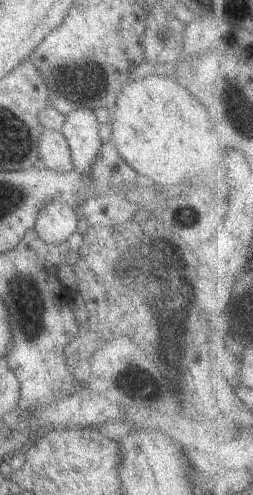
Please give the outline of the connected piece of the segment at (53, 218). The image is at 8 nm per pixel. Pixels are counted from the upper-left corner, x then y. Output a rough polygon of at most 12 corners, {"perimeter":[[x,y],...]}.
{"perimeter":[[51,200],[32,228],[44,243],[76,238],[74,211]]}

